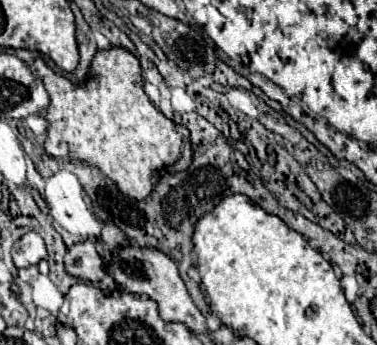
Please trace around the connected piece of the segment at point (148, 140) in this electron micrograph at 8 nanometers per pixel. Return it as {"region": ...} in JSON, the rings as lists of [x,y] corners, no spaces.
{"region":[[[102,50],[94,56],[94,66],[96,76],[78,86],[52,72],[42,58],[36,58],[30,66],[32,74],[42,80],[50,94],[46,154],[82,160],[108,176],[122,194],[144,200],[158,184],[154,178],[160,170],[168,166],[164,172],[174,174],[190,166],[193,155],[190,134],[182,136],[182,126],[166,118],[144,94],[140,62],[128,50]]]}

